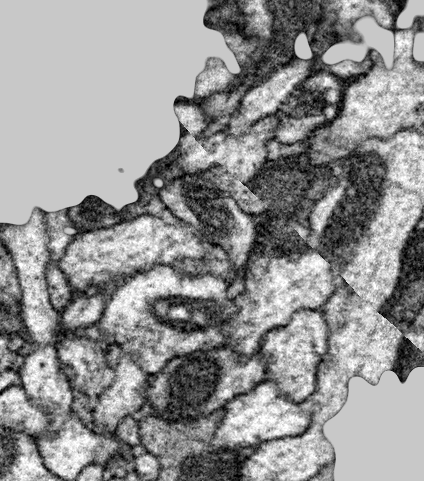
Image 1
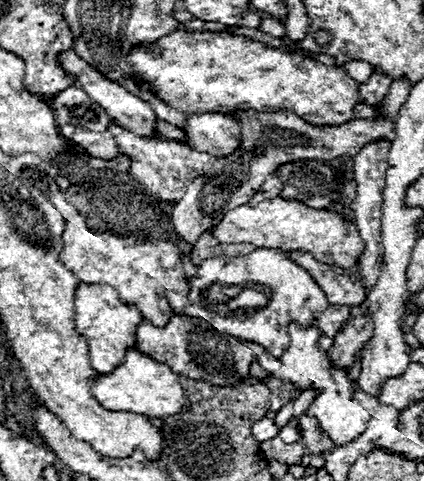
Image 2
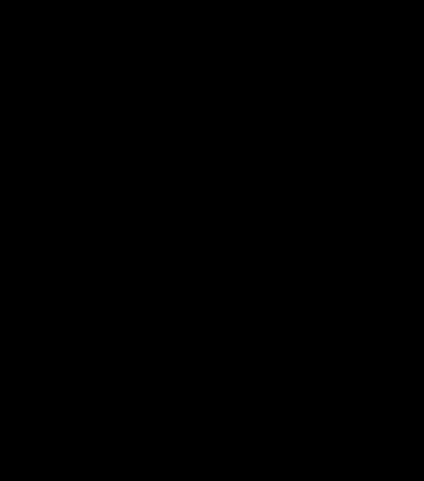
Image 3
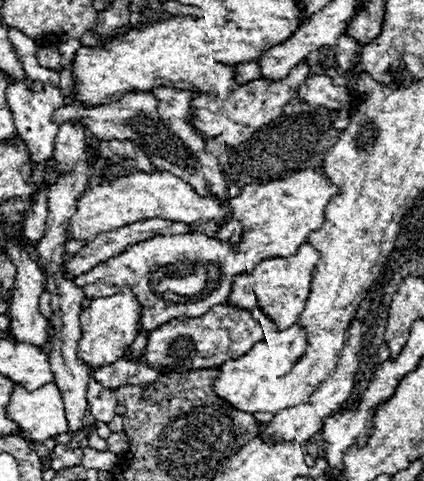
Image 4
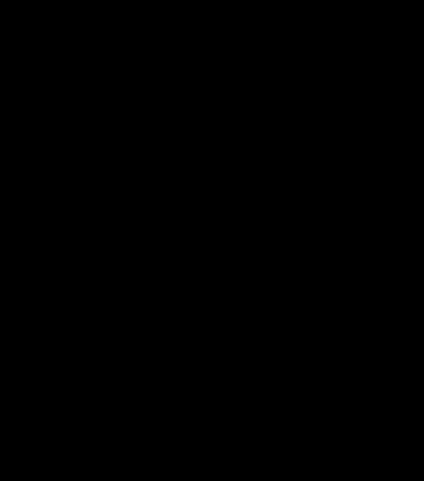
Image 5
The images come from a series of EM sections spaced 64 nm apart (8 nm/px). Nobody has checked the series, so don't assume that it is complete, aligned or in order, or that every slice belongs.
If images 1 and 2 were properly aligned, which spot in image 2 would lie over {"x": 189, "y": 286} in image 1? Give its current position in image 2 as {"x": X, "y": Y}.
{"x": 237, "y": 272}

